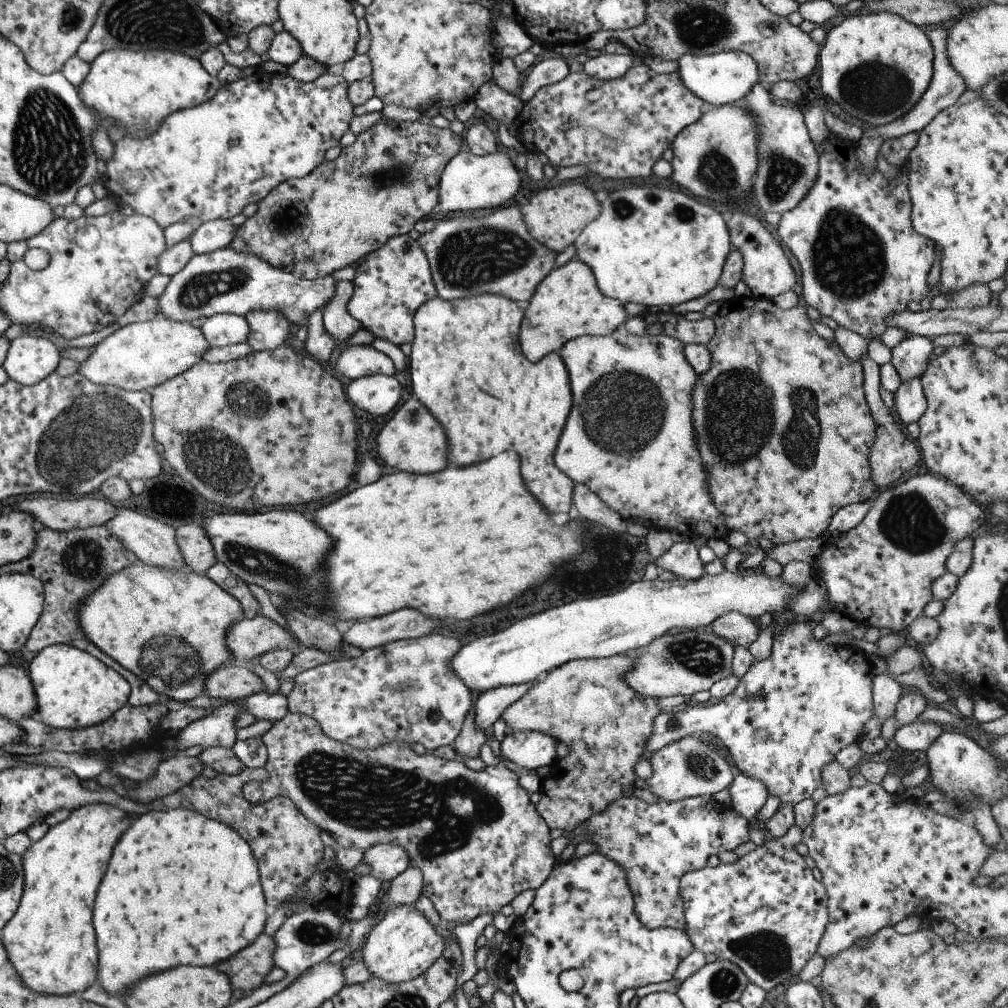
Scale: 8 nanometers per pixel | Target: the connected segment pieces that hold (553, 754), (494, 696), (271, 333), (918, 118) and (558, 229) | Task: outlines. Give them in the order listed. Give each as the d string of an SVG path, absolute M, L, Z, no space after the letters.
M514 731L500 744L500 754L508 762L528 770L552 766L559 759L557 746L560 740L537 731Z
M529 681L516 686L498 686L481 694L474 700L474 724L483 731L492 726L510 704L514 704L526 690L532 688L533 683Z
M253 310L246 316L250 325L250 336L246 343L250 343L254 351L274 350L284 344L290 335L291 322L278 310Z
M946 25L941 28L936 28L928 33L931 45L933 46L934 60L933 60L933 75L926 89L926 92L920 97L920 100L914 105L914 108L887 125L876 127L875 129L864 130L863 136L884 136L885 140L889 138L896 138L904 136L908 133L921 131L941 110L951 107L956 104L956 99L960 98L966 90L968 90L963 76L955 70L951 65L948 53L947 53L947 36L949 30Z
M563 184L555 188L546 188L538 191L530 199L528 212L524 215L530 234L540 242L551 248L555 253L560 253L568 246L575 244L578 235L600 214L600 204L594 192L584 184Z

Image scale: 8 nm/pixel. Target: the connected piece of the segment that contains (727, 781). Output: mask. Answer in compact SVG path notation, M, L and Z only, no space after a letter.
M696 735L670 743L647 757L654 767L653 775L646 779L648 790L656 795L658 801L672 802L692 797L709 799L716 792L729 788L734 778L733 768L725 762L724 756L700 742Z

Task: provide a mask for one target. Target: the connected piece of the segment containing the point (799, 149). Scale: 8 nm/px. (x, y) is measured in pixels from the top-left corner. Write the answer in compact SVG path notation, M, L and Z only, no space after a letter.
M759 82L741 99L743 108L755 118L759 133L758 168L753 178L753 194L762 213L791 211L813 187L819 173L819 156L808 132L804 111L770 100L770 93Z

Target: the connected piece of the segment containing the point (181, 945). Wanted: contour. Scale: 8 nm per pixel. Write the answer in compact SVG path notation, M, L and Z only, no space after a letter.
M152 808L150 812L135 816L132 826L124 830L120 842L114 848L110 866L100 882L98 894L96 894L96 902L94 902L94 930L96 930L96 942L98 942L98 982L104 988L104 992L108 992L110 996L116 996L121 999L126 992L126 988L130 990L138 980L174 968L176 964L192 964L192 966L212 966L218 964L226 958L231 958L232 954L237 954L240 950L250 946L250 942L254 942L260 934L263 934L266 920L270 915L263 890L261 889L260 872L256 858L252 854L249 842L246 842L234 828L229 828L225 823L218 822L208 818L200 812L189 810L186 808L174 808L174 810L155 810Z

